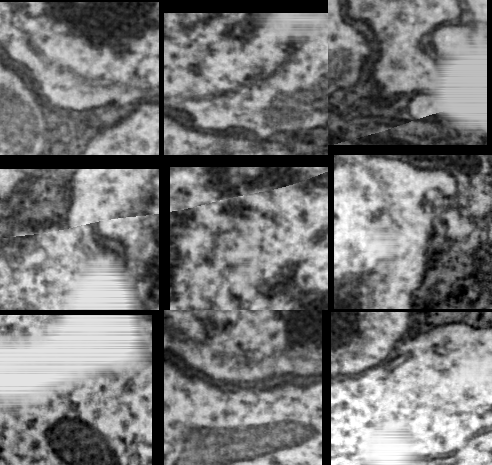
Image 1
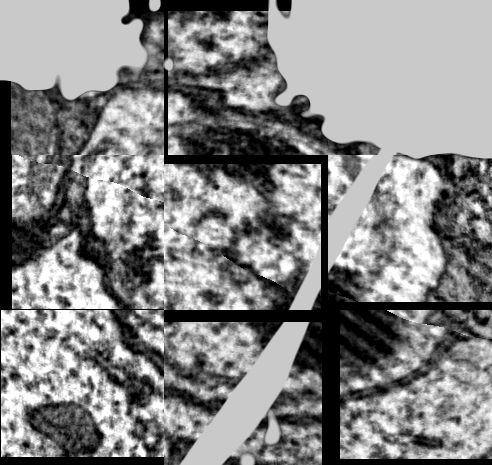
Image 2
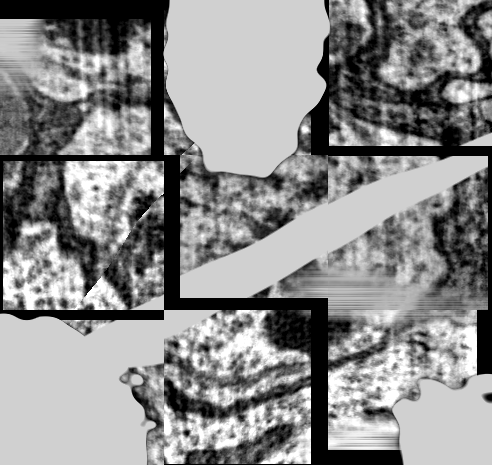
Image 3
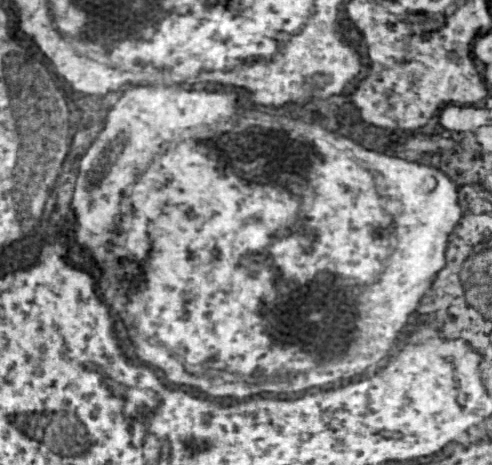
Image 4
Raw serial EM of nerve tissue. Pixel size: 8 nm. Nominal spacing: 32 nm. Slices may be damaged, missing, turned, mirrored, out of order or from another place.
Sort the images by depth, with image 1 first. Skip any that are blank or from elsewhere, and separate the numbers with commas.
1, 3, 2, 4

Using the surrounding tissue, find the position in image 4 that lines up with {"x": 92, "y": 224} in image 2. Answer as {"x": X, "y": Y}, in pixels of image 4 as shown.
{"x": 84, "y": 230}

